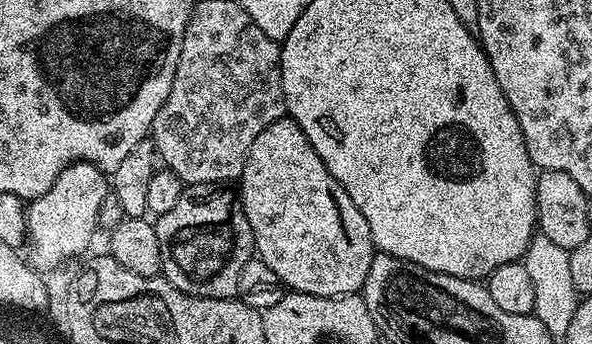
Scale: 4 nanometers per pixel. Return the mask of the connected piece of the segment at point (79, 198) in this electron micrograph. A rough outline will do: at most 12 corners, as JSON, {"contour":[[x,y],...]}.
{"contour":[[73,162],[31,199],[27,241],[40,272],[80,254],[110,192]]}

